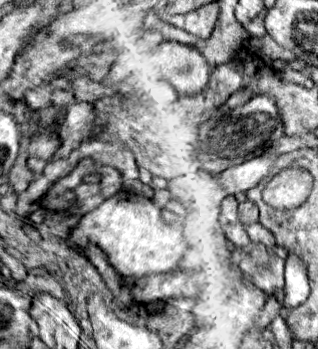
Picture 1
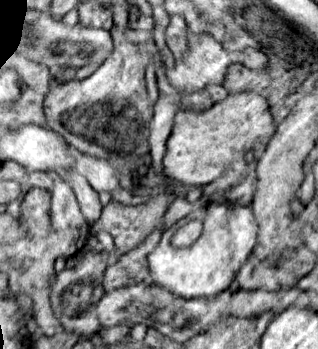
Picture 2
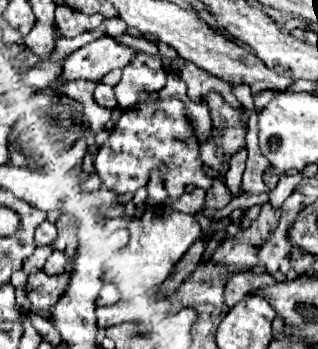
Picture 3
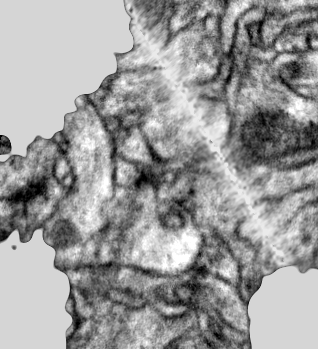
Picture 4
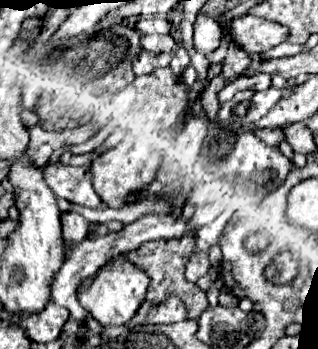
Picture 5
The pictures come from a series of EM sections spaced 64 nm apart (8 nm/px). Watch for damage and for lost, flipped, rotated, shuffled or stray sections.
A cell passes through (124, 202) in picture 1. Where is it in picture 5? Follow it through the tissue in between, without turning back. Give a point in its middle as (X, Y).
(112, 296)

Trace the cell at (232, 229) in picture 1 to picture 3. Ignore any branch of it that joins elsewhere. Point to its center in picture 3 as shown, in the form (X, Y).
(56, 264)

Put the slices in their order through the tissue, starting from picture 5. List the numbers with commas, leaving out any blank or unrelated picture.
5, 4, 2, 3, 1

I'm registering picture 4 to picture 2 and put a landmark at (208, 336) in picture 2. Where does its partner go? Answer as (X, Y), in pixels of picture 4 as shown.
(139, 310)

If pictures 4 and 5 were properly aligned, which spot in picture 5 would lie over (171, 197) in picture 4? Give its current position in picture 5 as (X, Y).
(121, 245)

